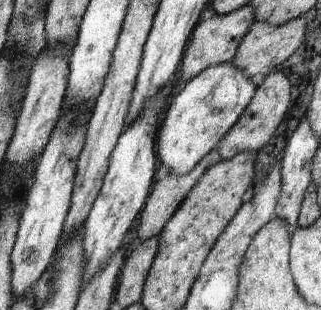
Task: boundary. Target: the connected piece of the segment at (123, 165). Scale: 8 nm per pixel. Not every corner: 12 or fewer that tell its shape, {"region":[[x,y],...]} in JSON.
{"region":[[157,116],[121,133],[84,222],[81,290],[122,247],[159,167]]}

